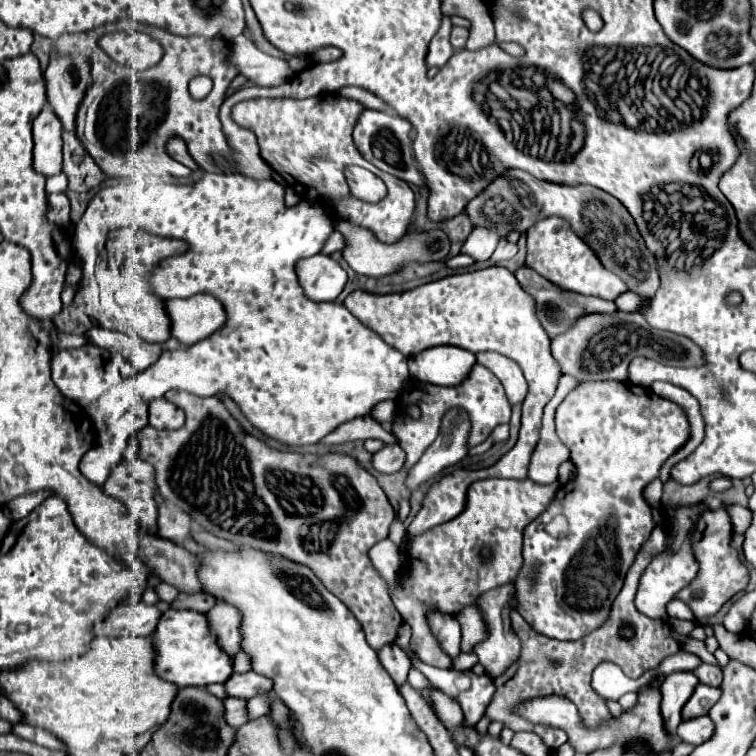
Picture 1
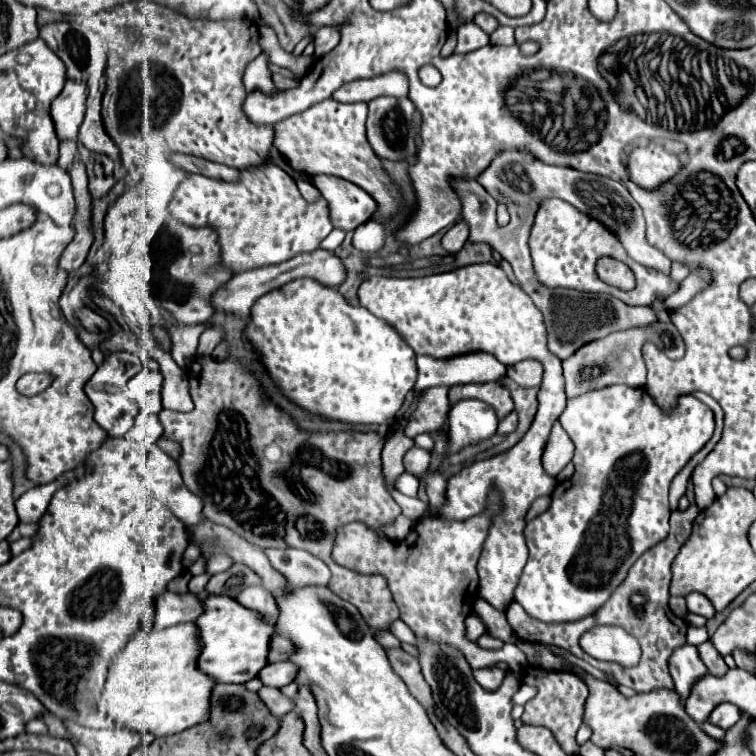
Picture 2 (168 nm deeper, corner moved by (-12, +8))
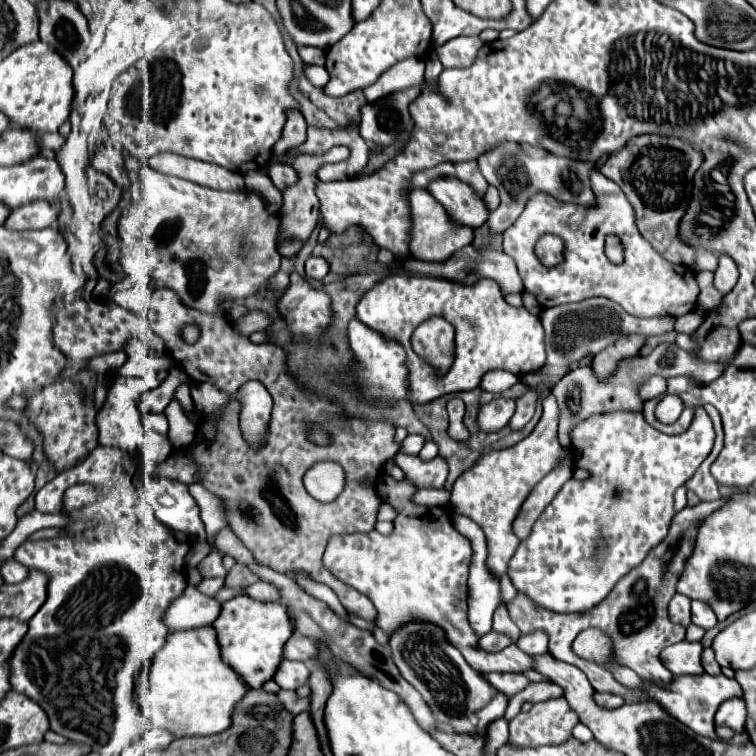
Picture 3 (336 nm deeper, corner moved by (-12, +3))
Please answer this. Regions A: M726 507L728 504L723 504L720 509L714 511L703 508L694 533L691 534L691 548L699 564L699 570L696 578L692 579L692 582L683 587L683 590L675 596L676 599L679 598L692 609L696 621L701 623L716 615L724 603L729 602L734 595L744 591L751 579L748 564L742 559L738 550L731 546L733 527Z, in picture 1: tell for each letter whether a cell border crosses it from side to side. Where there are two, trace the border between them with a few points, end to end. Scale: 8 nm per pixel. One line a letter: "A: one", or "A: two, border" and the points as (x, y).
A: one

